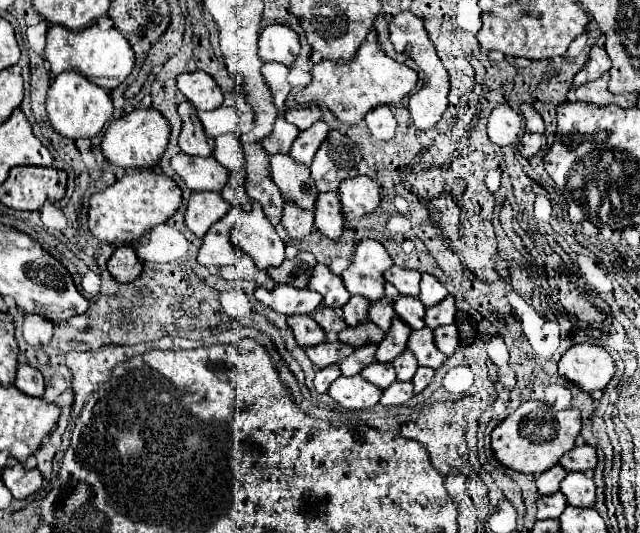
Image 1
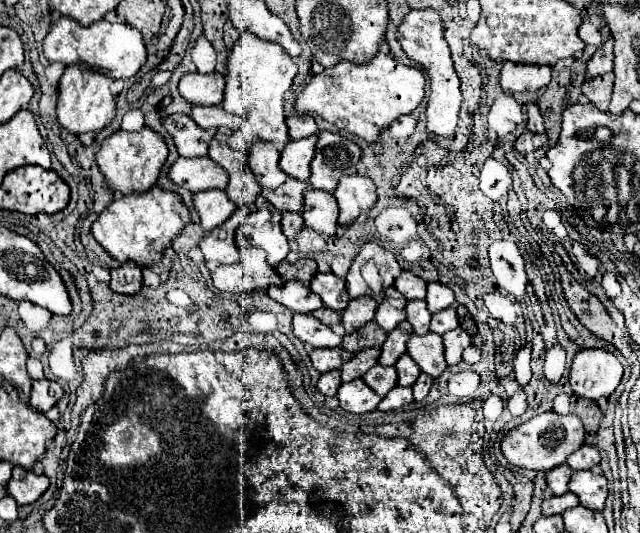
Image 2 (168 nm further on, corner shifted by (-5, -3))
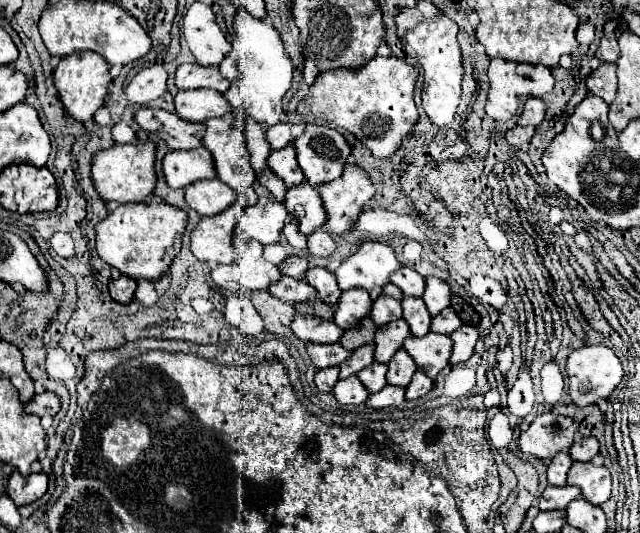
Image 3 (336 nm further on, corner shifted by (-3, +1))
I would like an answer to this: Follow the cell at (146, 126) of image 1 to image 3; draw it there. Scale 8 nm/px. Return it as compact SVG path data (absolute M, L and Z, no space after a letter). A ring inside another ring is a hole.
M137 142L137 144L113 144L107 150L101 150L93 158L91 178L97 194L103 202L145 202L155 190L155 144Z

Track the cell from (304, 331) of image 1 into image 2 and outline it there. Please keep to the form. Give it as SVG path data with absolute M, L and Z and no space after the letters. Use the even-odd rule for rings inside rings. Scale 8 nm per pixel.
M311 314L293 316L293 334L311 348L333 348L341 344L341 336L337 336L329 326L321 324Z

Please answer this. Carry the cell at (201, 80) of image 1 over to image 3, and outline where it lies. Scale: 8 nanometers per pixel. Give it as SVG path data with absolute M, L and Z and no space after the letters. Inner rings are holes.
M179 64L175 72L175 84L179 90L213 88L217 92L227 92L229 88L229 80L221 76L217 66L201 64Z

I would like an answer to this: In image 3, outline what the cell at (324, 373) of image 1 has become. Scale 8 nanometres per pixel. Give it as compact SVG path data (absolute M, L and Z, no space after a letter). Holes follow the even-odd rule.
M337 366L317 370L317 374L315 374L315 386L319 392L331 392L337 380L339 380L339 368Z

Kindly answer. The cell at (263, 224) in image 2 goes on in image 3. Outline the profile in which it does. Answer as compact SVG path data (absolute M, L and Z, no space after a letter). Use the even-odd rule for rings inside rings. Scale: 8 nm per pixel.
M261 196L255 206L249 206L241 220L235 224L233 242L237 248L245 240L259 240L261 244L273 244L279 240L281 228L287 222L287 208L273 196Z

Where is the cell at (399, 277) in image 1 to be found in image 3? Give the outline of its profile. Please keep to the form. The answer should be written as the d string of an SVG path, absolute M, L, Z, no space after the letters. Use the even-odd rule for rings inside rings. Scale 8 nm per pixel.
M401 266L397 272L393 272L391 282L401 288L403 296L419 298L425 290L425 278L419 272L415 272L413 268L407 268L407 266Z

